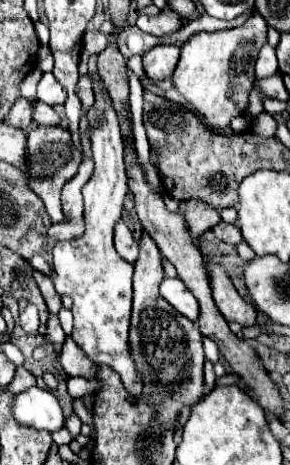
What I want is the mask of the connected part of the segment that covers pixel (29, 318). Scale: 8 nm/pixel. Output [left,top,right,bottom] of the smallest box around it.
[20,304,38,334]

